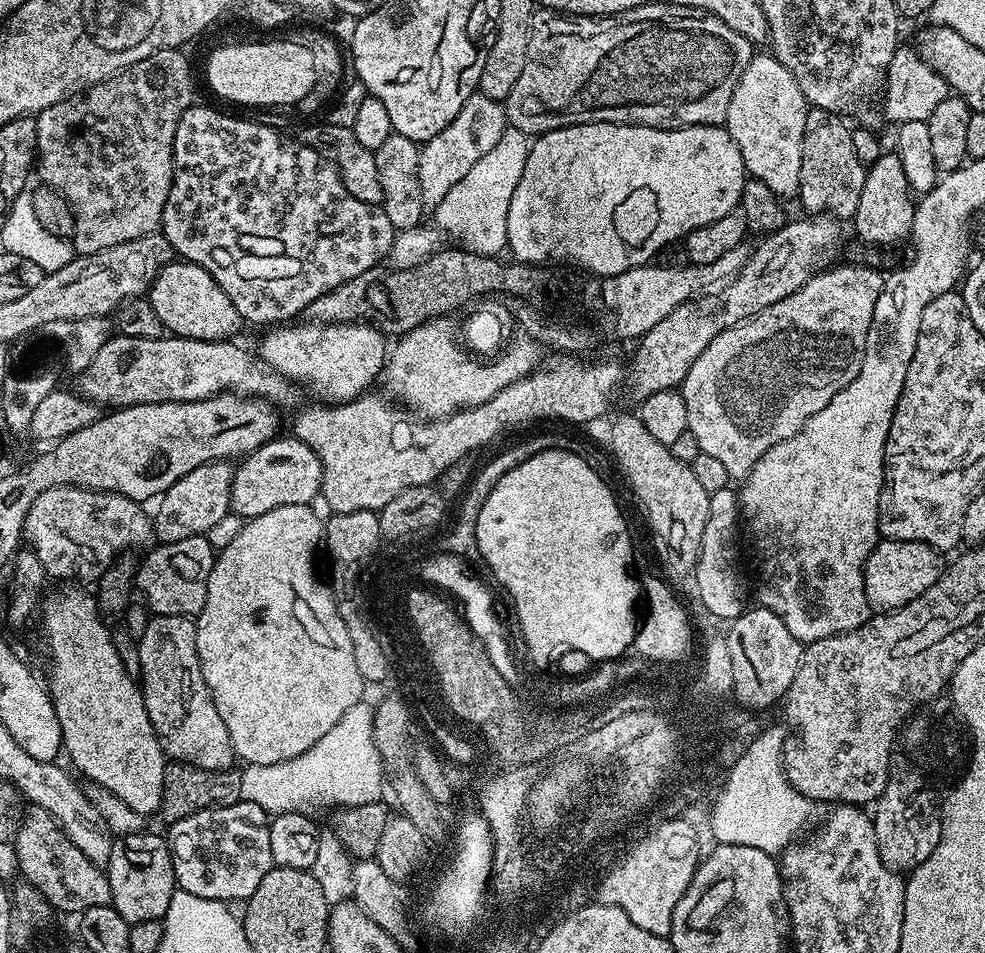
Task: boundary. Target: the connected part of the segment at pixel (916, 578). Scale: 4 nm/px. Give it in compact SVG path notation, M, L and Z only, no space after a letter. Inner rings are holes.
M881 539L864 563L864 589L869 609L876 614L892 612L926 594L944 573L946 560L940 556L943 555L937 549L917 540Z

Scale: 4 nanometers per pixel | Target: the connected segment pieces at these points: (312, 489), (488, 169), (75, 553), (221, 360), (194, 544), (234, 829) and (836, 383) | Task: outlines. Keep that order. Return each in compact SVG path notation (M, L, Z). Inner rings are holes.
M285 434L279 438L266 442L260 448L255 448L239 461L232 475L230 488L230 511L236 516L244 517L250 521L255 516L266 514L269 510L278 510L278 506L298 506L299 504L311 505L312 499L320 496L322 486L322 462L309 444Z
M511 126L504 129L502 138L498 138L498 143L484 155L474 162L474 167L466 173L466 178L462 182L454 182L450 186L450 194L442 198L440 205L435 208L435 227L441 233L453 236L465 249L477 252L480 255L499 257L508 247L506 238L506 214L510 214L510 198L514 198L514 190L518 186L518 178L522 178L522 170L526 170L526 158L530 147L530 138L525 132Z
M63 484L38 494L24 523L24 536L49 577L75 578L80 582L99 580L117 557L135 544L144 544L154 536L154 524L137 501L117 492L96 492Z
M119 334L109 335L105 340L102 350L98 350L98 354L94 354L94 362L90 362L90 366L86 366L84 370L79 372L75 377L75 387L78 389L81 396L91 400L97 406L105 406L109 409L115 410L118 408L129 408L131 404L161 404L167 400L174 402L192 402L194 400L205 400L211 396L218 396L222 392L234 392L237 394L259 394L264 398L272 398L268 396L288 396L294 391L293 385L285 380L278 372L273 372L272 368L265 360L260 359L255 351L247 352L244 348L239 348L238 345L232 344L231 339L227 340L191 340L185 336L173 336L165 334L162 338L155 340L154 338L134 338L133 336L121 336Z
M207 535L182 538L182 542L157 543L155 547L144 561L139 561L135 576L135 587L144 595L142 600L147 611L158 616L199 616L217 557Z
M237 804L228 806L228 810L198 810L186 818L171 821L169 828L172 829L166 833L166 841L172 855L175 887L179 891L227 902L234 898L247 900L258 890L256 870L240 870L240 807Z
M847 263L841 268L832 266L817 272L802 290L782 298L782 302L774 302L774 306L766 306L762 314L754 314L754 318L730 330L722 330L722 334L694 358L694 366L690 366L678 389L686 402L688 431L698 438L702 452L726 466L730 478L748 476L770 446L794 438L818 410L830 406L830 398L834 398L838 390L846 390L846 386L858 378L870 343L868 331L872 328L872 319L878 316L876 303L884 289L885 277L879 276L875 267Z

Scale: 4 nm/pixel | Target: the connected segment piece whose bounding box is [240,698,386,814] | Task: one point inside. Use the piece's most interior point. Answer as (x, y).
(343, 769)

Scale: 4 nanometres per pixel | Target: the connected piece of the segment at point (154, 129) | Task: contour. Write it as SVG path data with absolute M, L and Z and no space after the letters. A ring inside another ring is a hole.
M178 48L158 50L129 68L123 68L115 76L72 93L35 117L39 183L64 196L72 207L74 230L70 239L79 255L94 254L106 250L106 246L118 246L118 242L148 236L161 227L160 219L174 171L174 130L178 130L184 111L194 103L192 68L184 54Z

